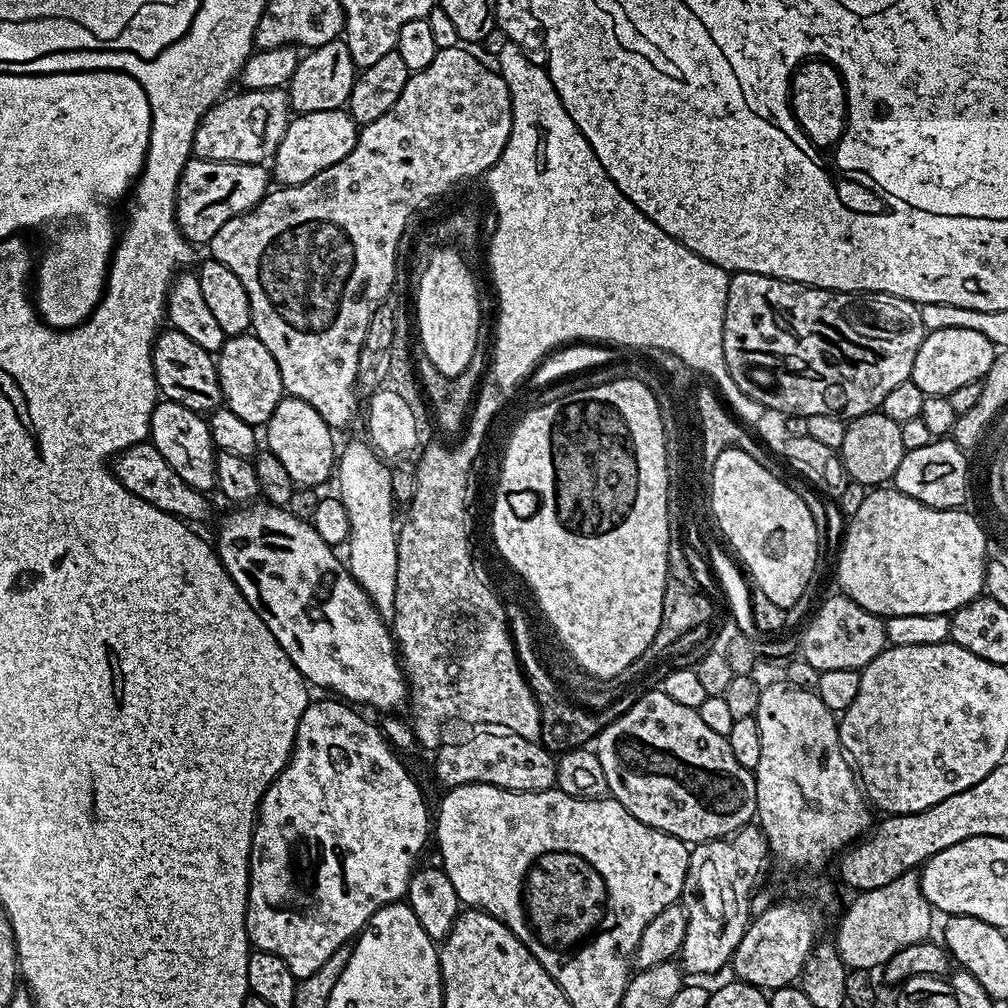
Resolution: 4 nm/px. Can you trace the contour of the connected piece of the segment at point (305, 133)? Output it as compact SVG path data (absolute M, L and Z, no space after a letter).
M344 108L338 110L314 110L314 114L296 114L289 119L286 134L274 157L274 180L277 185L287 186L310 182L314 174L322 174L334 162L342 162L350 150L354 150L358 125Z

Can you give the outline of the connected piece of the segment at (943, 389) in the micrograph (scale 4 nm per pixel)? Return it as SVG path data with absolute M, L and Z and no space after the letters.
M934 328L925 335L922 346L918 346L918 354L914 354L910 379L925 396L948 396L966 386L966 382L983 381L997 351L997 345L992 344L986 334L978 334L978 330Z

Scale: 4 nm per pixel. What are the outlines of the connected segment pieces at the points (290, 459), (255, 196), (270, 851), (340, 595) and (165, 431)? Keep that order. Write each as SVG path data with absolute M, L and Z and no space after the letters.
M285 395L283 400L274 406L274 414L270 414L266 425L268 431L267 451L273 452L286 466L290 478L298 486L321 486L334 476L334 469L338 461L338 444L332 441L333 429L328 427L327 422L306 402L298 398Z
M189 158L182 174L178 178L176 187L176 225L185 236L189 244L193 246L211 245L214 234L243 212L249 212L251 208L270 191L270 172L264 164L239 164L238 162L210 162L209 160L197 160Z
M336 698L328 699L332 700L313 699L302 714L298 722L296 740L292 744L292 754L271 786L264 791L264 797L260 799L260 811L256 814L256 826L252 830L252 849L248 859L248 909L244 917L251 947L261 952L278 954L278 958L282 958L286 966L290 966L297 978L314 974L314 970L318 970L318 966L322 966L322 962L326 962L326 958L330 958L334 950L338 950L364 931L368 919L377 910L405 899L408 883L418 864L416 859L419 856L421 859L426 848L424 843L430 840L430 812L428 816L424 796L420 793L415 778L404 769L404 760L389 744L381 729L375 723L372 725L366 717L359 716L351 703L341 702Z
M267 502L240 506L221 522L214 547L246 602L270 626L270 634L278 638L282 650L286 650L290 662L309 685L329 688L329 693L357 705L390 708L386 710L396 710L403 700L409 699L410 689L391 627L351 575L347 563L336 557L337 549L322 542L309 521L300 520L287 507Z
M161 399L150 414L150 443L166 458L168 465L191 488L208 494L216 488L216 444L210 438L207 419L173 400Z

